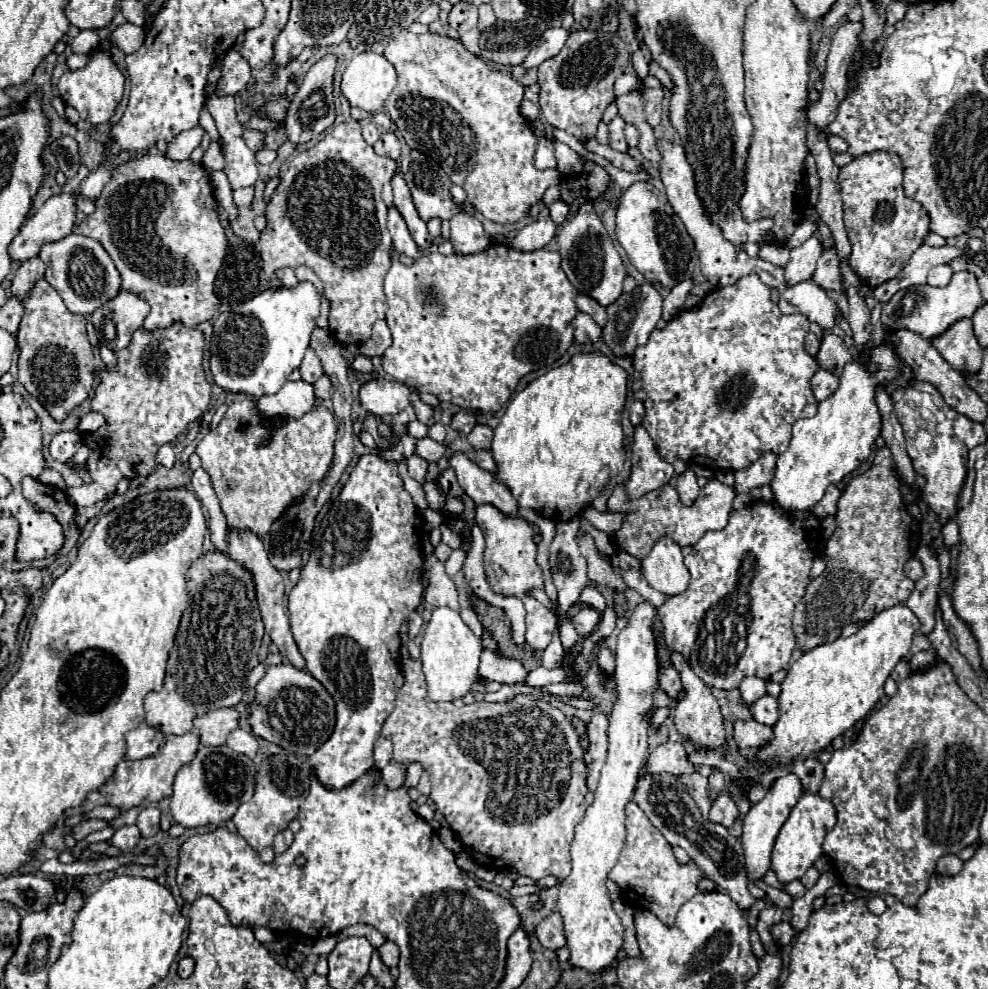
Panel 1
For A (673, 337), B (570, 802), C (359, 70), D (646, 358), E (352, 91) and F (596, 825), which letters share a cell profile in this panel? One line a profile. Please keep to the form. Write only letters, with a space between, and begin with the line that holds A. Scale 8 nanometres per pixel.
A D
B
C E
F

